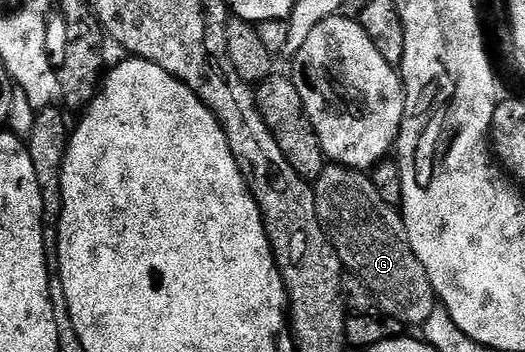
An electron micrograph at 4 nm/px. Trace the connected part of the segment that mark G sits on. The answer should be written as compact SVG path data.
M329 163L314 182L314 206L318 222L330 246L334 246L341 264L369 288L378 301L379 311L383 315L393 316L401 325L423 326L426 318L430 318L430 314L438 307L436 291L432 289L422 262L418 262L410 246L403 215L393 205L382 202L378 190L374 190L371 175L355 168L343 168L340 164Z

